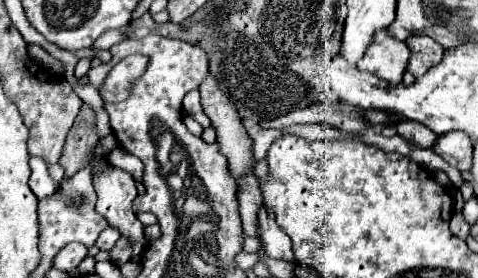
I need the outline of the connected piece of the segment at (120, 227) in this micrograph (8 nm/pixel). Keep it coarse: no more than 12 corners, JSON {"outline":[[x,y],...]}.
{"outline":[[93,155],[95,209],[131,243],[147,251],[145,227],[131,209],[133,175]]}

